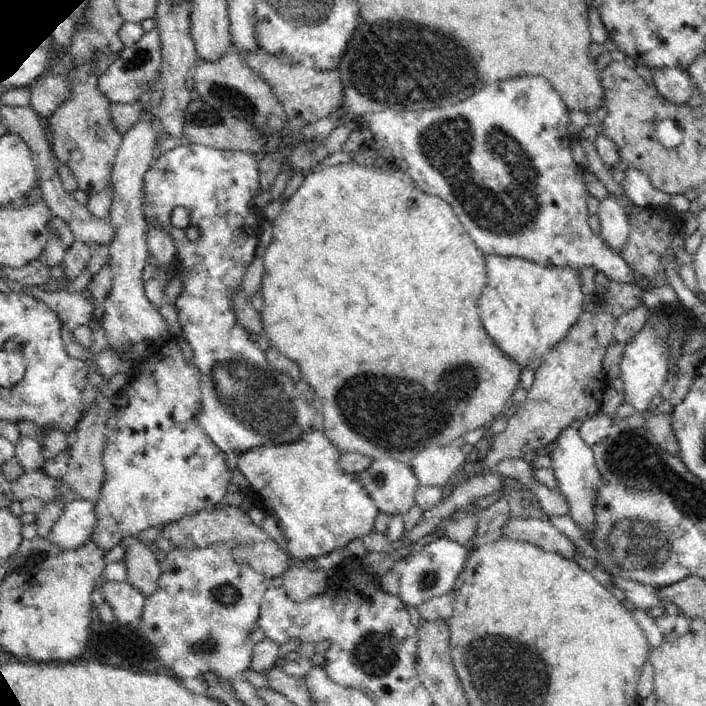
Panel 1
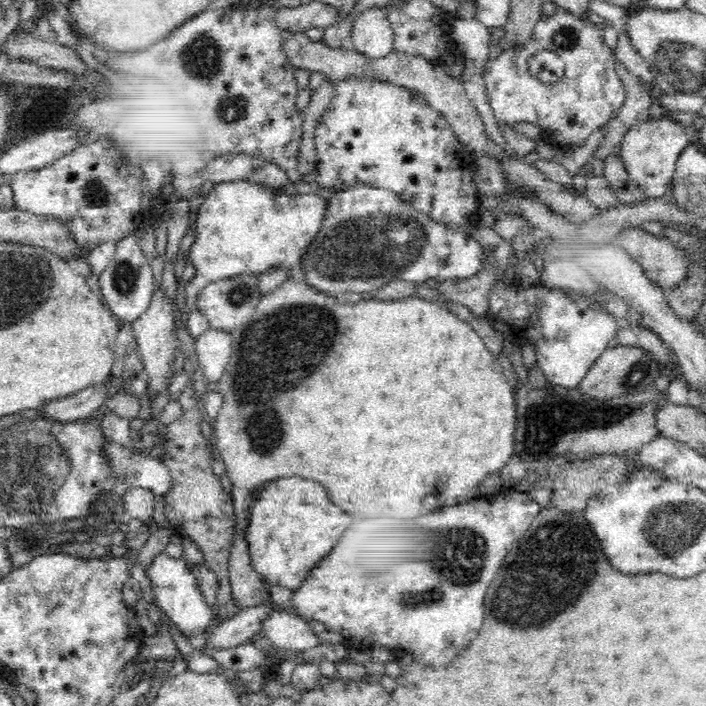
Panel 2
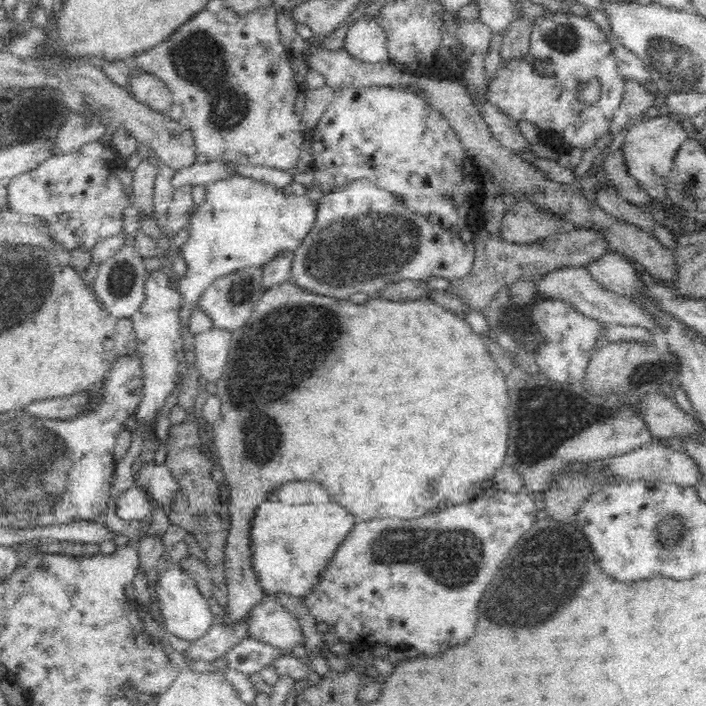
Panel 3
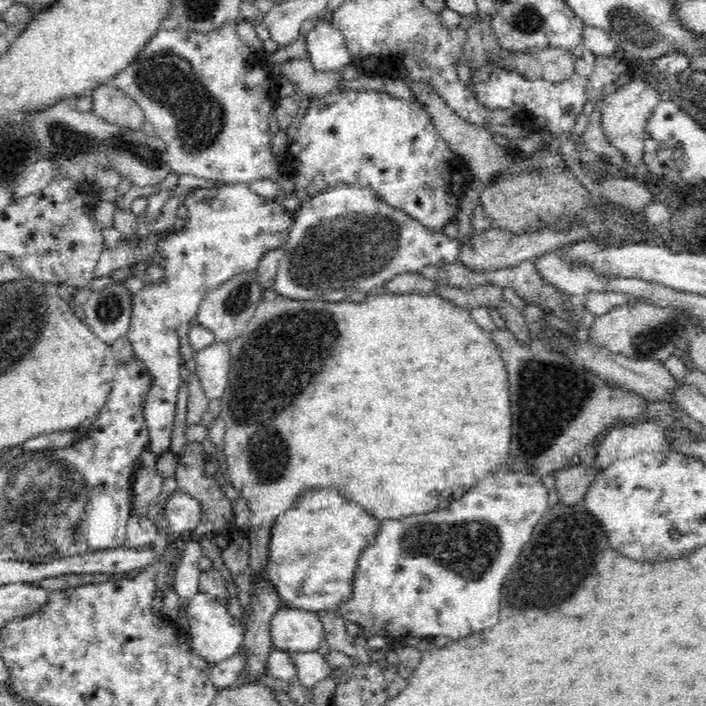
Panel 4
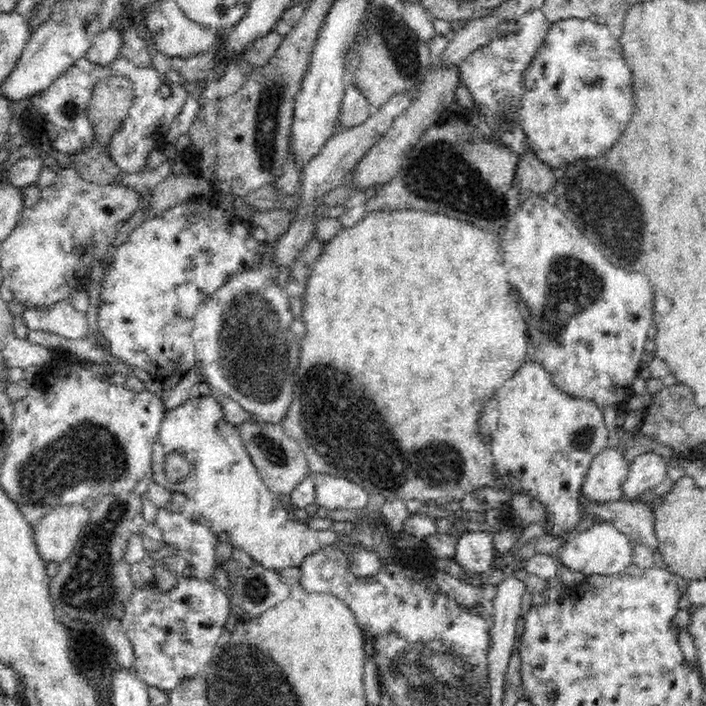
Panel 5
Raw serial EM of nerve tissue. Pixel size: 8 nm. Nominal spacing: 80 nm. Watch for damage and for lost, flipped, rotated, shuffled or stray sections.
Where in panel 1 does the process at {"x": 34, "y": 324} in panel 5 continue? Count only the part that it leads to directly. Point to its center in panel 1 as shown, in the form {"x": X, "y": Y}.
{"x": 75, "y": 522}

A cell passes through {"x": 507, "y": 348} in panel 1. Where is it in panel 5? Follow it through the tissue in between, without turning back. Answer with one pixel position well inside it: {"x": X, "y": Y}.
{"x": 545, "y": 441}

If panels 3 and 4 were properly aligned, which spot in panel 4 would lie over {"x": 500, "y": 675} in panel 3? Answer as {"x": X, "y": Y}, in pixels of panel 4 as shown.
{"x": 534, "y": 657}

